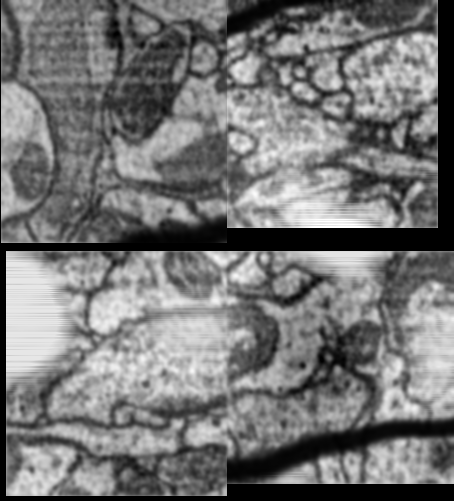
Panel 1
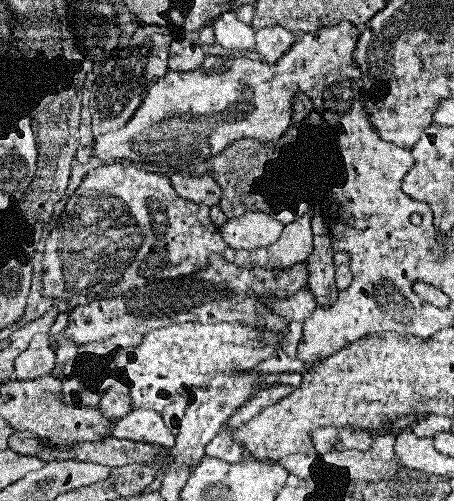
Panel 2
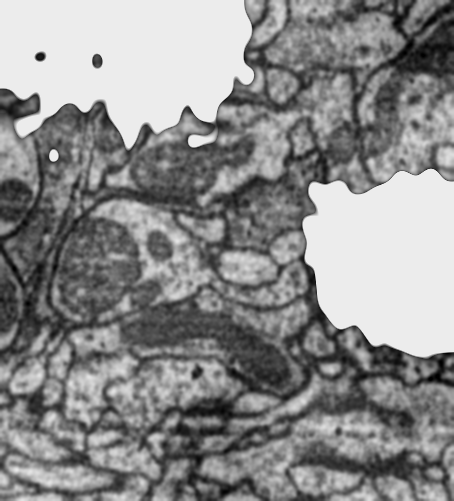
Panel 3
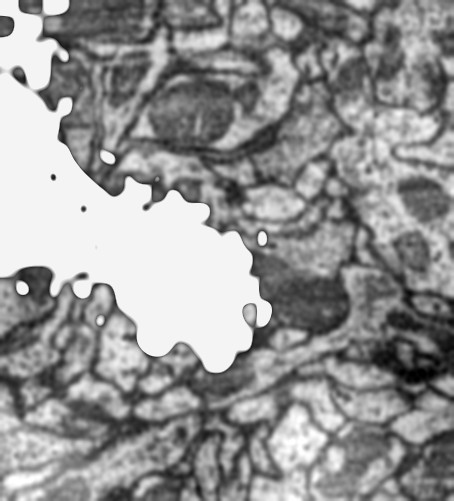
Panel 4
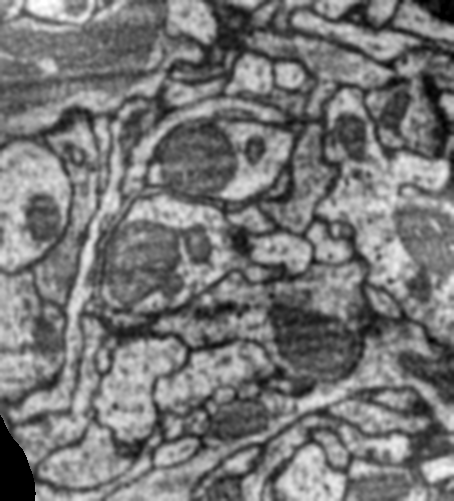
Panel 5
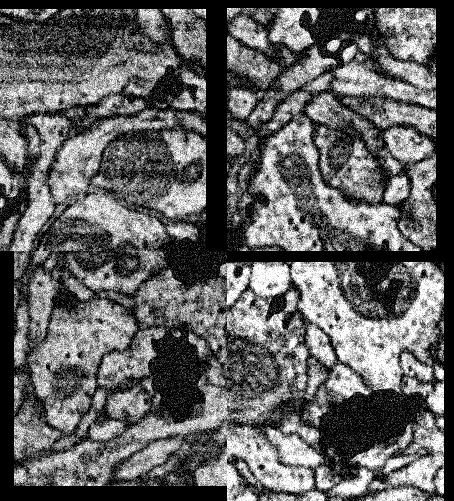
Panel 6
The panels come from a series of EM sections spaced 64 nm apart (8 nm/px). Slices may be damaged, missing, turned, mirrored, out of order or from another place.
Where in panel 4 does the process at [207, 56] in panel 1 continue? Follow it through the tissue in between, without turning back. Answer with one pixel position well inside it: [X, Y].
[188, 43]

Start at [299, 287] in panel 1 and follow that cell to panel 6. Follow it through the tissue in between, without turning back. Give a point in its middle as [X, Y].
[242, 100]

